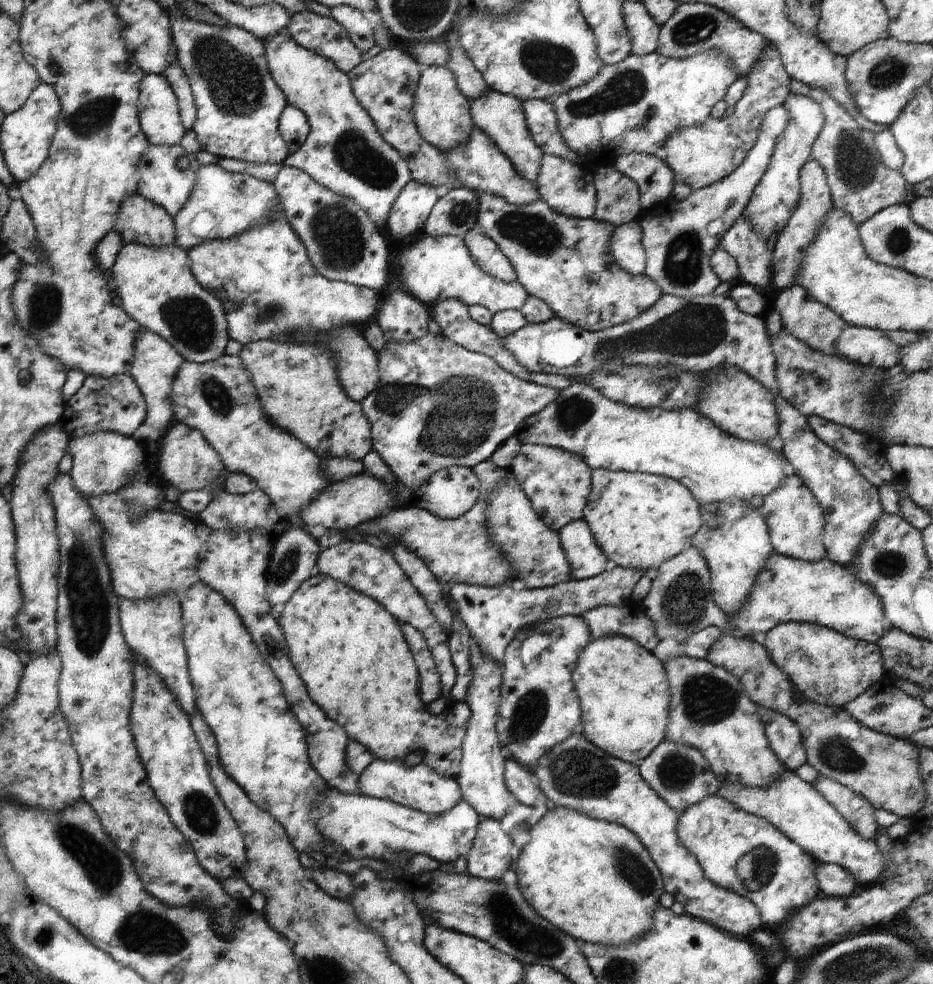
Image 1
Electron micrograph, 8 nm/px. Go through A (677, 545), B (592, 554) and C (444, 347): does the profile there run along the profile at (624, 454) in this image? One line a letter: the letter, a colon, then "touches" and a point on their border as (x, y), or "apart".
A: touches (651, 474)
B: apart
C: touches (536, 411)

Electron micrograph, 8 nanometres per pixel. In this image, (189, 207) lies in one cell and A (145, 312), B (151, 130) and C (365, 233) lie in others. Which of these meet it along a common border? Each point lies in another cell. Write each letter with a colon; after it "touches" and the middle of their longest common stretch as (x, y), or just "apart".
A: touches (179, 246)
B: apart
C: touches (275, 197)

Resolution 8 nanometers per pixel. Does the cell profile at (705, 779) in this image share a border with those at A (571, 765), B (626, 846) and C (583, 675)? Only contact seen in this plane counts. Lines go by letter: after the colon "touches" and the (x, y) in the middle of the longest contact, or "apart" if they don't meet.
A: touches (654, 791)
B: apart
C: touches (649, 752)

